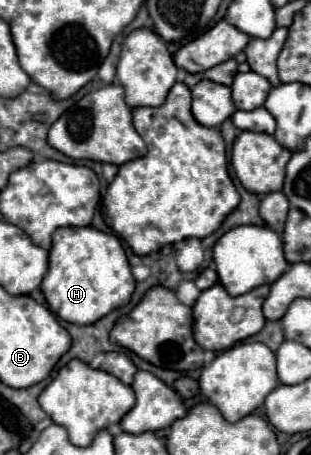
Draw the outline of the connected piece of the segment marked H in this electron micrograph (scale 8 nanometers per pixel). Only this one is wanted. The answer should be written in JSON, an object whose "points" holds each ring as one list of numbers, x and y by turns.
{"points":[[86,226,58,228,52,238,54,246,50,250,50,268,42,280,42,292,54,314,66,322,86,326,130,302,136,280,126,252,114,234]]}

